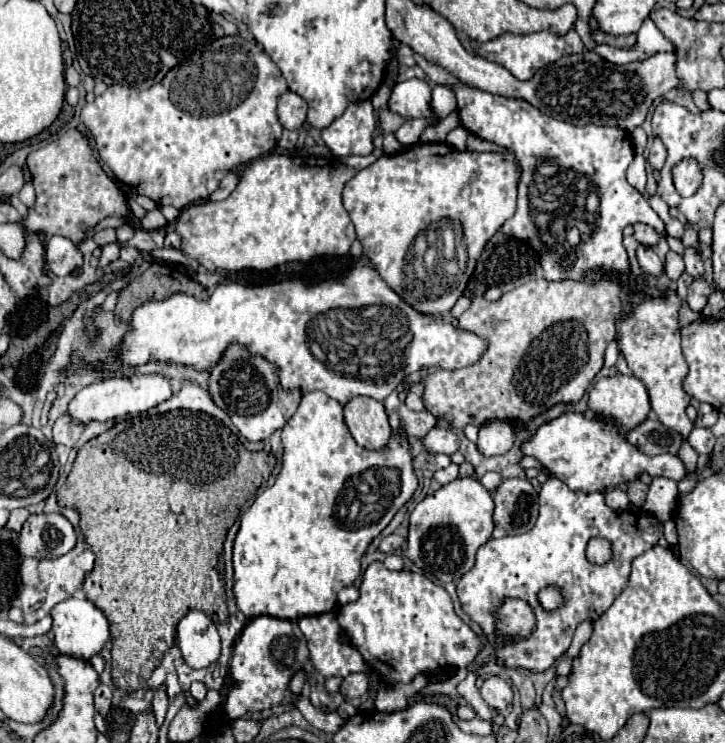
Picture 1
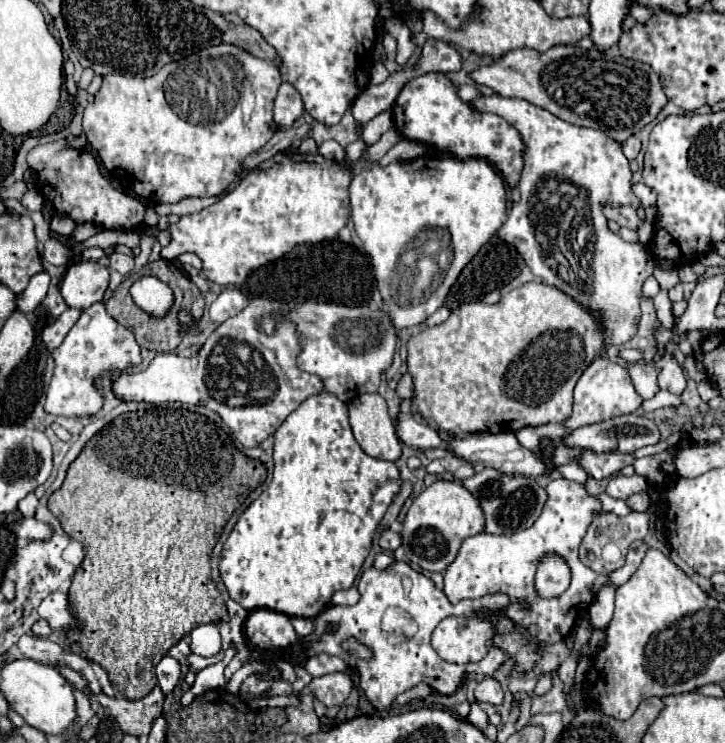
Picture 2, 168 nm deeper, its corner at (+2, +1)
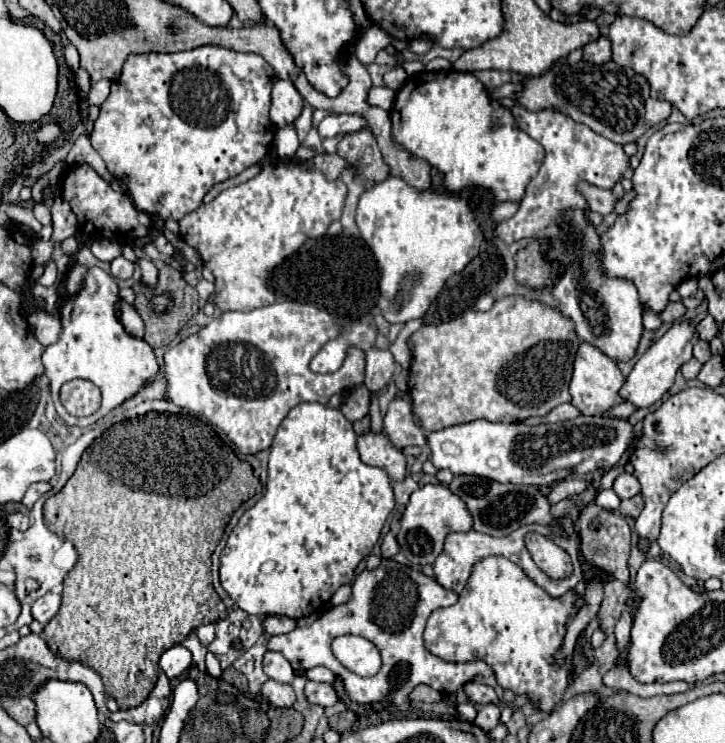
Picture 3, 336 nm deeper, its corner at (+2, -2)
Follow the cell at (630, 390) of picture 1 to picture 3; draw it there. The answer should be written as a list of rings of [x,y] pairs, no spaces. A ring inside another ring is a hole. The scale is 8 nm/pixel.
[[[581,342],[577,348],[577,356],[573,362],[573,376],[571,376],[571,396],[573,396],[573,406],[577,406],[585,416],[597,416],[597,414],[605,414],[605,410],[609,410],[611,406],[621,404],[621,396],[617,396],[617,388],[621,388],[621,384],[625,382],[621,370],[617,368],[617,362],[611,360],[609,356],[605,356],[599,348]]]

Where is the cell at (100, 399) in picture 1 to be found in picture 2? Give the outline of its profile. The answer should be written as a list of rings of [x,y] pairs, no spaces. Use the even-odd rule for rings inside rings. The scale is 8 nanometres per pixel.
[[[253,299],[237,317],[219,325],[193,359],[173,353],[157,355],[145,371],[121,373],[113,379],[111,391],[123,403],[179,401],[189,405],[205,405],[219,413],[231,427],[243,447],[255,447],[277,431],[277,427],[293,413],[307,397],[323,391],[321,379],[299,371],[295,357],[299,353],[299,337],[295,325],[283,321],[273,337],[257,331],[257,317],[281,309],[277,301]]]

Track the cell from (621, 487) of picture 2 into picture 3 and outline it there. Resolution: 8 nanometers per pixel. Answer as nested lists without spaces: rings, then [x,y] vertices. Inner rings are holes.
[[[623,472],[623,474],[619,474],[619,476],[615,478],[615,482],[613,482],[613,490],[617,492],[619,498],[625,500],[625,498],[633,498],[635,494],[639,494],[641,486],[639,486],[639,482],[637,482],[637,478],[635,478],[633,474]]]

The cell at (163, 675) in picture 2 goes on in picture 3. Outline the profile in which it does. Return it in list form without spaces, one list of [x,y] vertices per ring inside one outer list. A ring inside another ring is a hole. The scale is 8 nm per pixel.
[[[175,644],[175,646],[171,646],[169,650],[163,652],[159,664],[169,678],[175,678],[181,672],[185,672],[191,666],[191,662],[193,662],[191,652],[183,644]]]

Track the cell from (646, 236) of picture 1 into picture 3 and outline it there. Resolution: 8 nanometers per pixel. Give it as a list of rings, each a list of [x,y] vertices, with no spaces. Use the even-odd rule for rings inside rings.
[[[579,182],[579,184],[577,184],[577,190],[579,190],[581,196],[587,200],[589,208],[591,208],[593,212],[599,212],[599,214],[609,214],[609,212],[613,212],[613,206],[615,206],[617,198],[611,194],[611,190],[593,186],[593,184],[589,184],[589,182]]]

